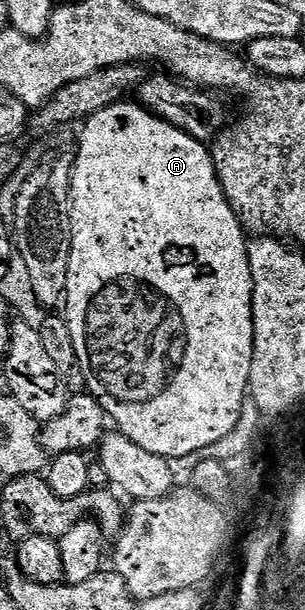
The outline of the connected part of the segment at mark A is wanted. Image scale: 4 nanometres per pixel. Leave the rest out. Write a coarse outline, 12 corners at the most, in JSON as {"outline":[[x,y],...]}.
{"outline":[[82,124],[66,319],[170,461],[240,420],[249,241],[209,145]]}

